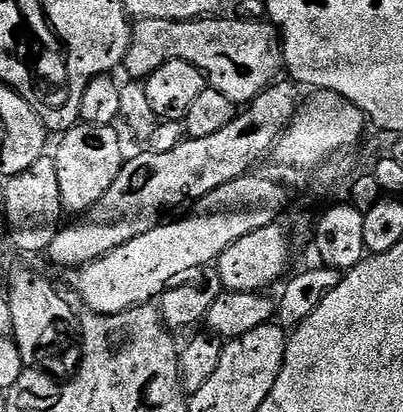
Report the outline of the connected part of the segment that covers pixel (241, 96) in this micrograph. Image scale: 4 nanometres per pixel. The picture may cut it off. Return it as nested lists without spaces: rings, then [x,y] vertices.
[[[202,16],[191,22],[175,20],[147,20],[138,18],[132,23],[133,45],[123,63],[128,77],[144,80],[163,68],[172,58],[183,60],[205,77],[212,89],[223,92],[235,104],[248,104],[262,92],[283,70],[281,35],[268,20],[252,22],[249,18],[221,18]]]

